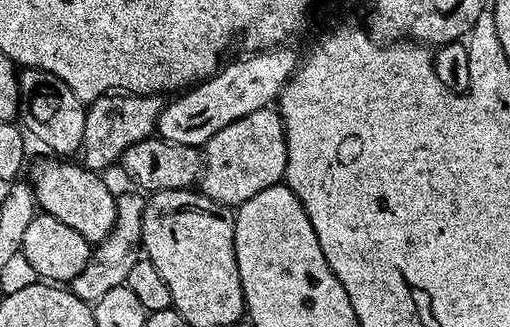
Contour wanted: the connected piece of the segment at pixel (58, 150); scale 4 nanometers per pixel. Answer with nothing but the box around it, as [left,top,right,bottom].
[17,68,87,159]

